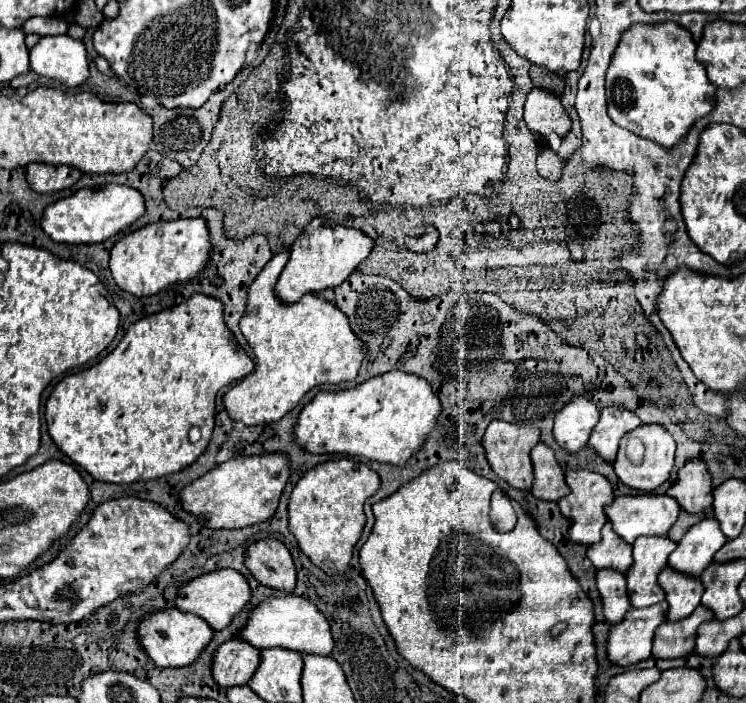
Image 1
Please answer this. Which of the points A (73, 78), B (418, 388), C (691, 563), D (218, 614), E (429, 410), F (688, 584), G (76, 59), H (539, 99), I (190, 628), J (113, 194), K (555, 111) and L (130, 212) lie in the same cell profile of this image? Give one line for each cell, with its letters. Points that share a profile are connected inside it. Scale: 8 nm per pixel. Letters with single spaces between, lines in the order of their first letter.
A G
B E
C
D
F
H K
I
J L

